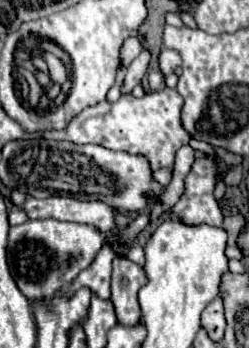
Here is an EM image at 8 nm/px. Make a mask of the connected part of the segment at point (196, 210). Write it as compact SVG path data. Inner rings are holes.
M205 155L195 159L189 175L185 177L185 193L179 203L171 207L171 211L189 225L207 223L219 227L223 223L223 215L213 197L217 179L219 177L213 159Z

